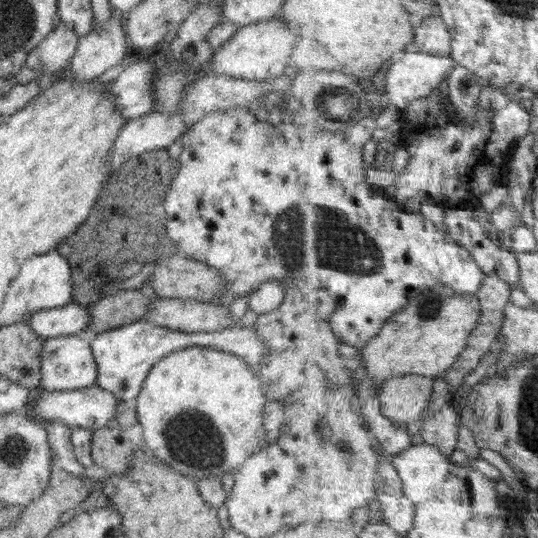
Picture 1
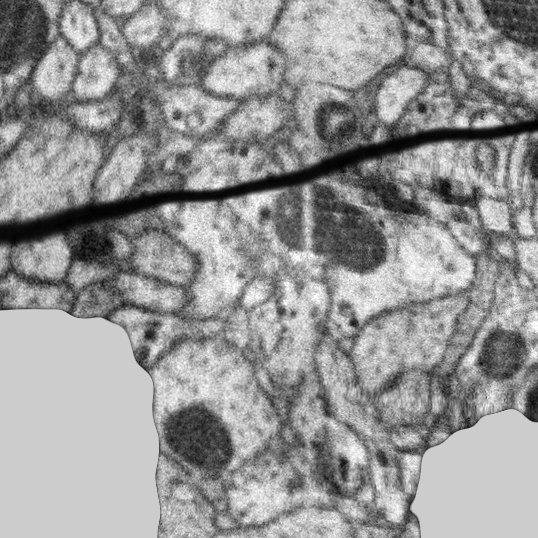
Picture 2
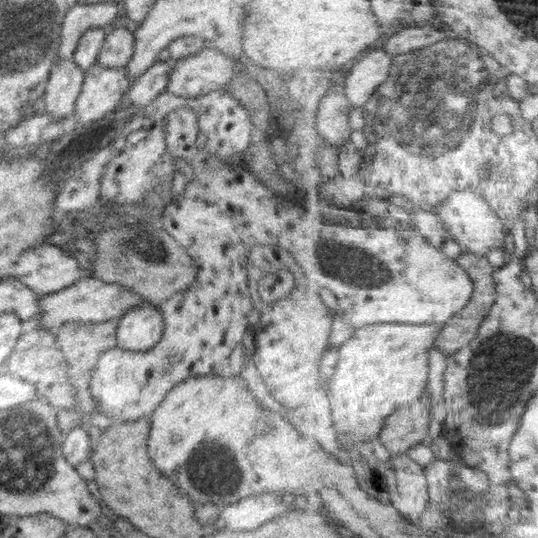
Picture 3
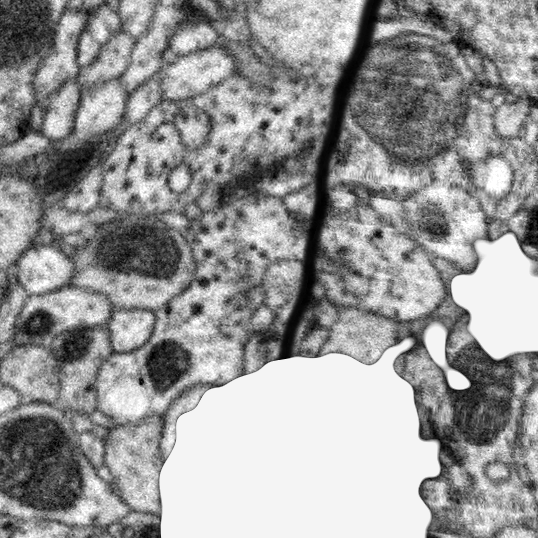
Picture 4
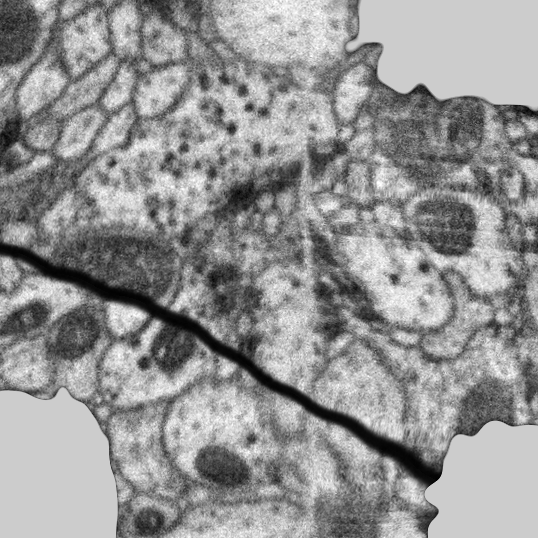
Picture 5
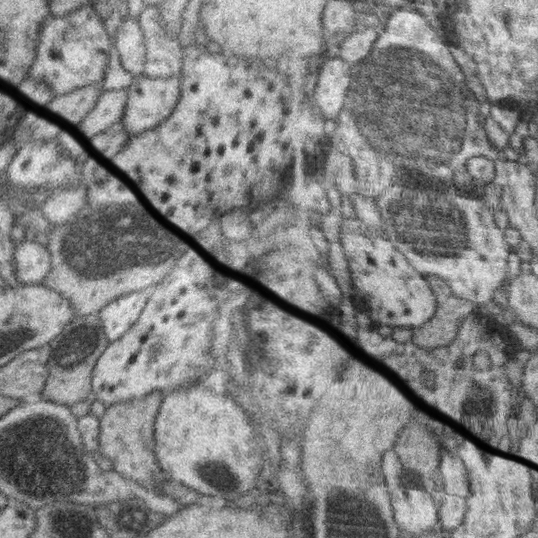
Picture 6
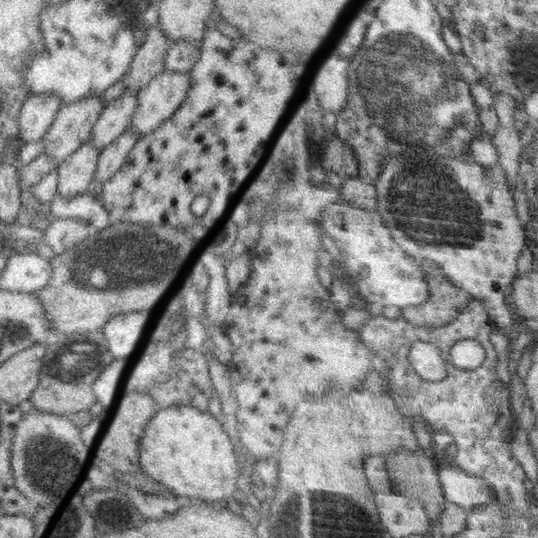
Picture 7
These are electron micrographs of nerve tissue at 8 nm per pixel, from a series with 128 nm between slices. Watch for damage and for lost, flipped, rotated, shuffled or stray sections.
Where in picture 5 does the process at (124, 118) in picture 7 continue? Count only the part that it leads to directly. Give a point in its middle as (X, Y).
(120, 93)

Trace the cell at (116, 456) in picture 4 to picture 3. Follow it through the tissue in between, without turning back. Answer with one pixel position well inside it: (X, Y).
(132, 488)

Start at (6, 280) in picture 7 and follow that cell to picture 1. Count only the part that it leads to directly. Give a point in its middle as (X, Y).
(43, 283)

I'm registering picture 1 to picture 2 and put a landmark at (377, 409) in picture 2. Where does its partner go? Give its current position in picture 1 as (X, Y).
(378, 419)

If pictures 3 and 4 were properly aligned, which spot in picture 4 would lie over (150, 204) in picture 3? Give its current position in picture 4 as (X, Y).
(161, 210)

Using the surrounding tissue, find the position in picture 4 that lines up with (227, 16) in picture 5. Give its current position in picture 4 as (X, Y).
(252, 9)

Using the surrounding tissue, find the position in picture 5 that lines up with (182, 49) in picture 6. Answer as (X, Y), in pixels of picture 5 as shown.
(178, 44)

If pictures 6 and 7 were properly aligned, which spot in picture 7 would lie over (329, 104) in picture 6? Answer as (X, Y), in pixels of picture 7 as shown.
(331, 89)

